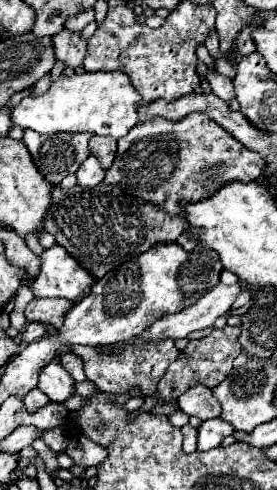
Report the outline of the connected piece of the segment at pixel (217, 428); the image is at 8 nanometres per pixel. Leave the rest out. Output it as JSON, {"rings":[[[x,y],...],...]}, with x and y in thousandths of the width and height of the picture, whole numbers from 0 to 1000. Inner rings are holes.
{"rings":[[[794,851],[729,859],[729,867],[715,871],[715,920],[751,920],[787,912],[809,892],[838,888],[838,880],[845,871],[830,871],[830,863],[816,863]]]}

